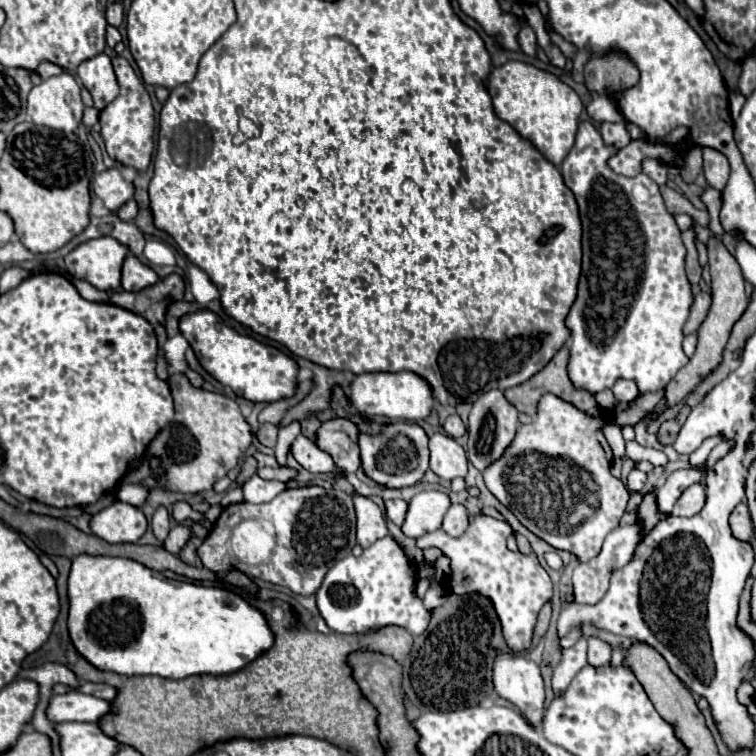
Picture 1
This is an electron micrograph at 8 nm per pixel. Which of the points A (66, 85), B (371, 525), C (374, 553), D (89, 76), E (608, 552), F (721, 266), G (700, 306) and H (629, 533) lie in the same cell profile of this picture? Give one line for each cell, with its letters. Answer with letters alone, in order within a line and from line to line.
A
B
C
D
E H
F
G

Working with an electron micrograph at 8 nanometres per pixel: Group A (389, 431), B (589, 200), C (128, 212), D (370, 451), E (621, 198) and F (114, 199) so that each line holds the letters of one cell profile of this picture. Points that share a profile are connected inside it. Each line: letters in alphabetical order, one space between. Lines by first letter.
A D
B E
C
F

